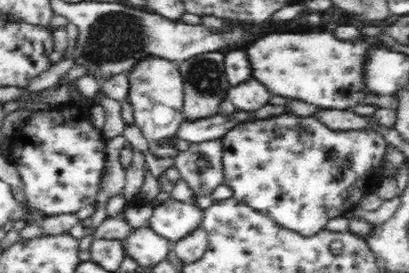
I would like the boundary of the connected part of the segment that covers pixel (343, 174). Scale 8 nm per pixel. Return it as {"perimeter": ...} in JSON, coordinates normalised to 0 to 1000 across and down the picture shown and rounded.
{"perimeter":[[[694,407],[689,418],[682,418],[682,425],[663,425],[660,432],[648,432],[648,440],[638,432],[638,440],[594,447],[575,462],[567,476],[560,476],[538,509],[543,670],[557,681],[579,736],[606,747],[614,762],[658,788],[697,835],[719,842],[736,864],[756,872],[770,864],[770,857],[780,857],[780,850],[790,850],[790,842],[800,835],[800,821],[804,821],[814,799],[839,791],[878,744],[880,725],[914,703],[919,670],[934,652],[932,615],[936,615],[936,601],[941,601],[936,579],[941,579],[946,535],[949,527],[941,505],[917,484],[892,476],[809,476],[809,469],[802,469],[770,418],[763,425],[726,425],[726,418],[707,418],[707,410]]]}

